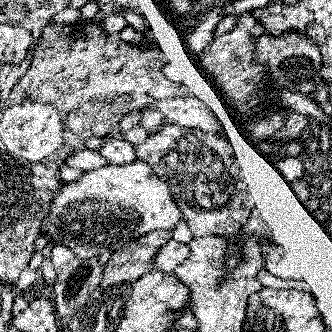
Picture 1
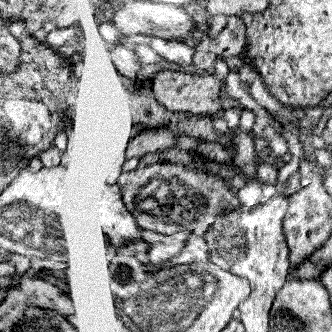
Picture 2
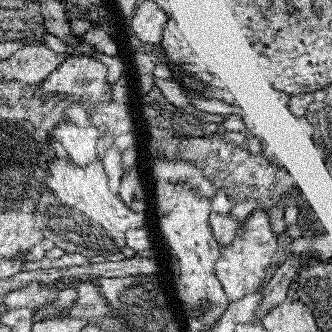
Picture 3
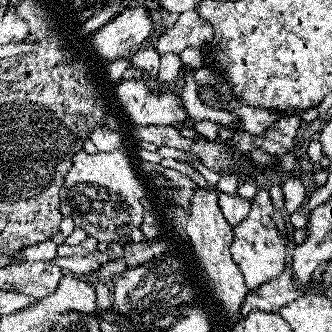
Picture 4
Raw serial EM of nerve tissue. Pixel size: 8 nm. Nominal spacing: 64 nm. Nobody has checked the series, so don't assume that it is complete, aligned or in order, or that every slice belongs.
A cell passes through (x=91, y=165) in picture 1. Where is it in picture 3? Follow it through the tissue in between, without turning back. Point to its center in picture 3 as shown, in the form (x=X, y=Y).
(x=79, y=144)

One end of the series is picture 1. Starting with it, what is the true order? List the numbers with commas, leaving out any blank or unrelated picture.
1, 2, 4, 3

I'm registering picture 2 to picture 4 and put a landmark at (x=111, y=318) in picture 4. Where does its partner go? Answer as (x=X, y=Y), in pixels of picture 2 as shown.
(x=124, y=324)

